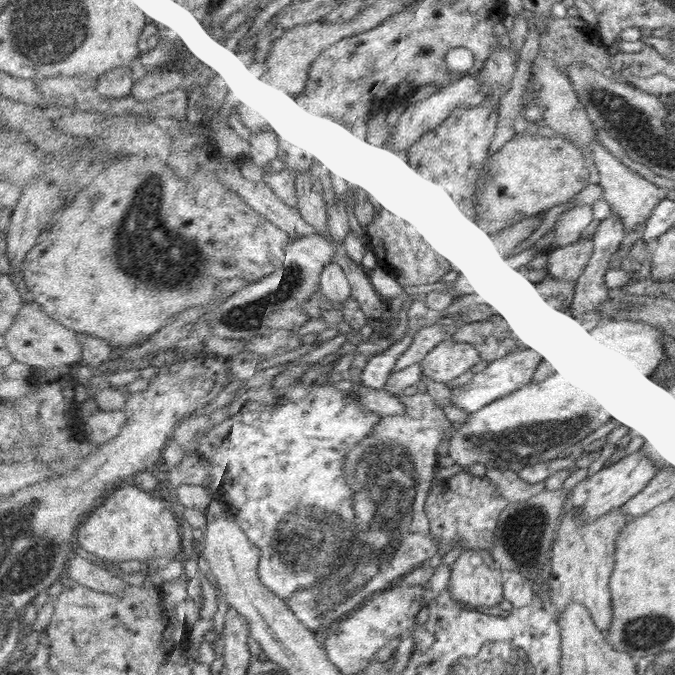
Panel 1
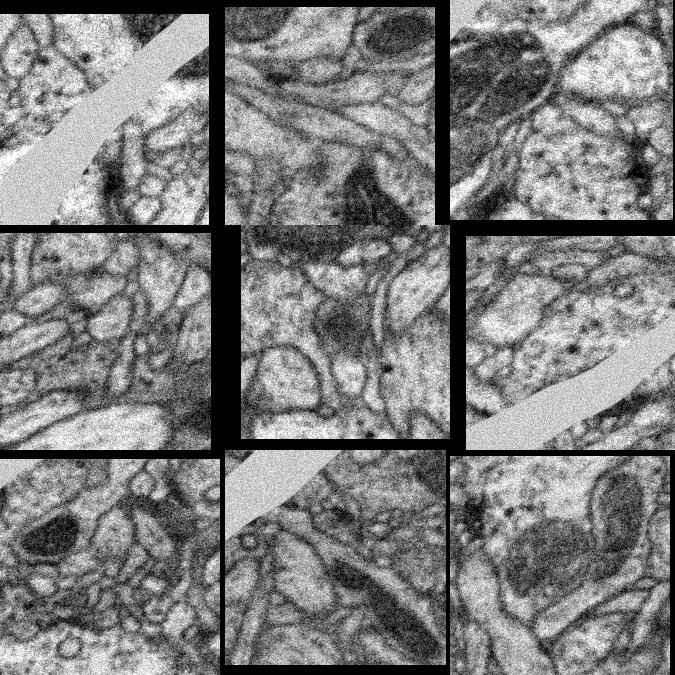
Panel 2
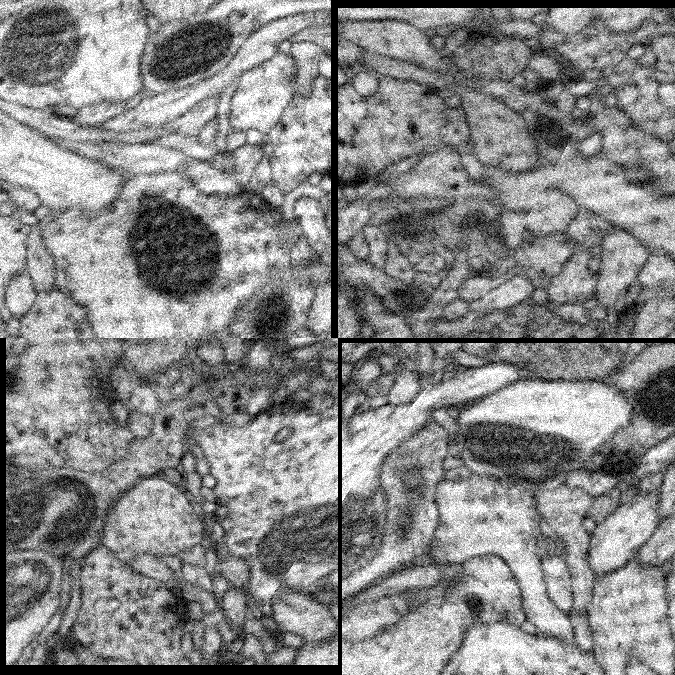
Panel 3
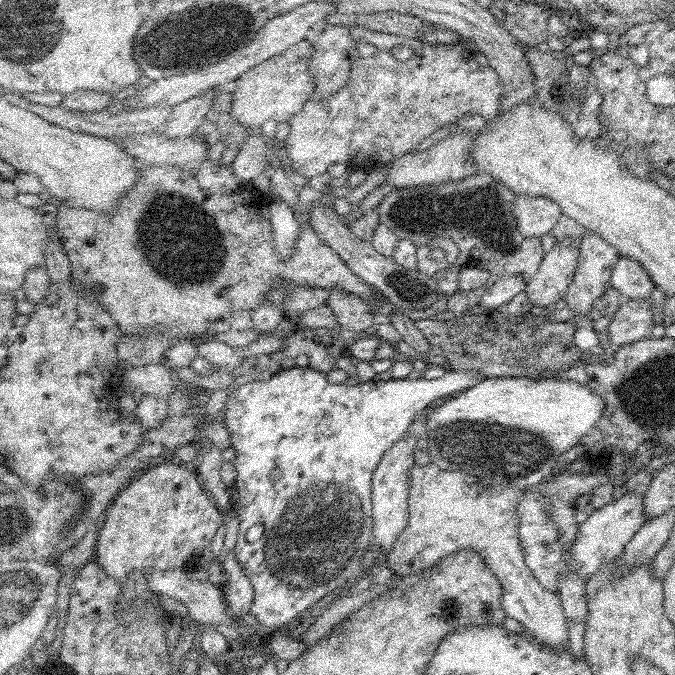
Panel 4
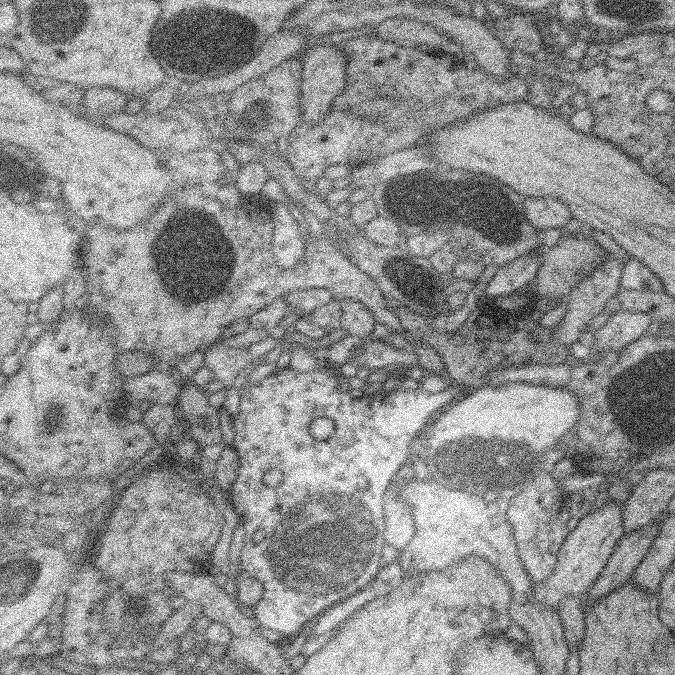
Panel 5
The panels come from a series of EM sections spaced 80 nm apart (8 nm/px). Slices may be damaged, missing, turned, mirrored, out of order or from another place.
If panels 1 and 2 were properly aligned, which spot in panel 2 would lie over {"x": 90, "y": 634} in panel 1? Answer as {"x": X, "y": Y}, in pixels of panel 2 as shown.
{"x": 560, "y": 158}

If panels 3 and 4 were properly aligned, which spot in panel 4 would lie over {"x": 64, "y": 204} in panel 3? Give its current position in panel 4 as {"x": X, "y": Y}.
{"x": 69, "y": 187}

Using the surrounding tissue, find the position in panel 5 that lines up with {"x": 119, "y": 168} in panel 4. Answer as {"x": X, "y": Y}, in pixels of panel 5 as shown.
{"x": 138, "y": 171}

